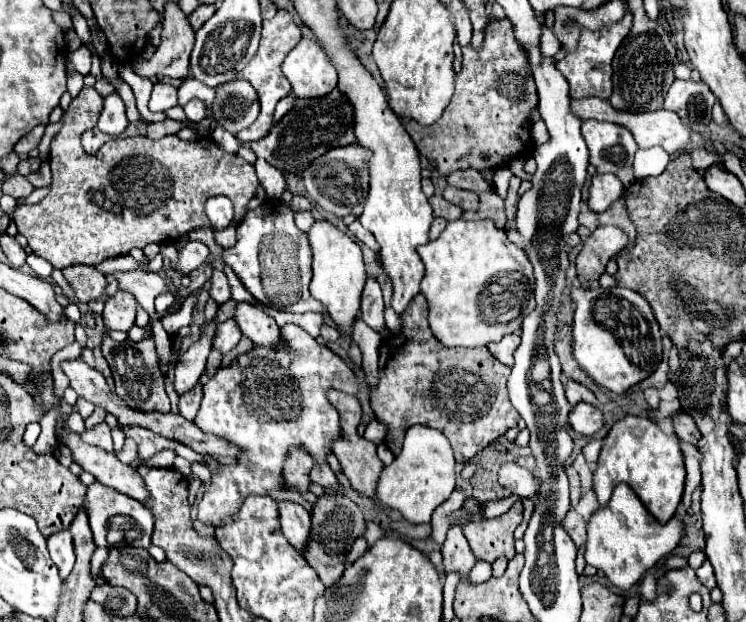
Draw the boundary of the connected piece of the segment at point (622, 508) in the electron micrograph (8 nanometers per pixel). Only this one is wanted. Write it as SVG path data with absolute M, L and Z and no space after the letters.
M617 484L607 506L599 508L587 520L587 544L585 560L587 564L603 570L609 582L621 590L635 586L643 574L655 566L663 556L671 554L683 536L683 526L677 518L661 524L653 514L641 504L637 494L627 484Z

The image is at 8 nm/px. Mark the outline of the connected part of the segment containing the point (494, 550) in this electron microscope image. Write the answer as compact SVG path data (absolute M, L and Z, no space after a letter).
M513 504L499 518L463 526L463 534L469 540L473 554L485 562L493 562L501 556L511 560L515 556L513 532L521 524L521 516L523 516L523 504Z

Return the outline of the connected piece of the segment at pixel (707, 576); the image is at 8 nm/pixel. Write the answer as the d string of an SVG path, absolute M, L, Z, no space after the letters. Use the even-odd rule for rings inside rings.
M705 560L705 562L701 564L701 568L697 570L697 578L701 578L701 582L703 582L709 590L713 590L713 588L717 586L715 572L713 572L713 566L711 566L711 562L709 562L709 560Z

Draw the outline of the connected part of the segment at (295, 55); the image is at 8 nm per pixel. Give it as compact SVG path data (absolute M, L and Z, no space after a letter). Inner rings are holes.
M303 38L283 60L283 74L297 98L319 98L337 86L337 70L323 46Z

